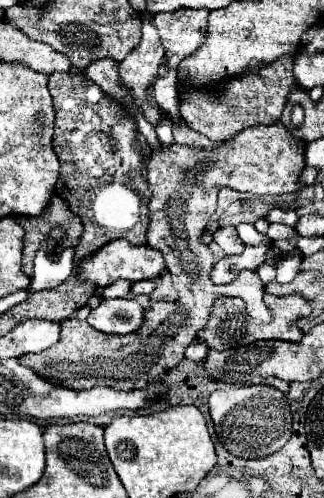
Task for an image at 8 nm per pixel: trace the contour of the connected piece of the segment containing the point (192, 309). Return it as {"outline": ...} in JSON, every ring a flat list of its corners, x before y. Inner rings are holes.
{"outline":[[281,123,273,125,257,125,251,129,245,129,243,133,235,135,231,141,223,143,217,151,201,151,185,145,161,145,161,147,147,147,147,153,143,153,145,169,147,169,147,181,151,187,151,199,149,199,149,229,147,229,147,243,149,247,163,253,165,265,169,273,173,275,173,285,179,291,177,301,157,301,151,309,145,309,143,327,139,331,133,331,131,335,103,335,95,331,87,321,79,319,65,319,61,321,61,337,59,341,41,351,19,357,19,363,25,367,31,367,39,377,47,379,49,383,55,383,57,387,67,387,73,391,85,391,91,387,111,387,119,391,133,391,143,389,147,383,155,383,161,379,163,373,177,367,183,361,183,351,187,345,191,345,197,337,197,331,201,331,209,319,211,307,215,299,223,295,239,295,237,289,229,289,229,285,215,285,211,281,211,269,213,269,213,255,209,247,203,243,205,227,209,217,215,211,217,203,217,191,219,187,233,187,237,191,253,193,253,195,277,195,277,193,293,193,299,191,299,175,305,167,305,141,295,139]]}

